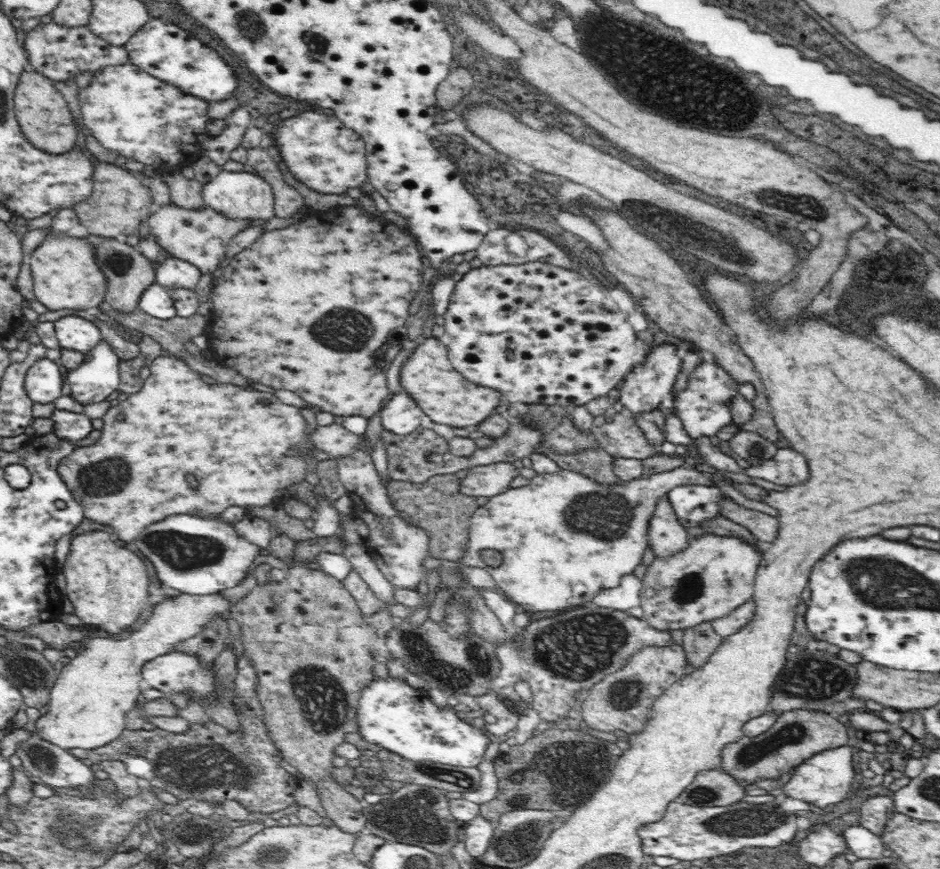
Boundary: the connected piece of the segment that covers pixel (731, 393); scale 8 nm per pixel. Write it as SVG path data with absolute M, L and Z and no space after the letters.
M701 361L690 374L686 388L679 390L672 398L671 405L676 409L676 415L684 426L685 432L697 441L701 437L708 437L715 440L715 435L722 428L732 425L731 401L739 393L739 385L736 379L718 365L716 361Z

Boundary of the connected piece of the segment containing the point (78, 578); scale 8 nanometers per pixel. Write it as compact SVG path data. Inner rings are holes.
M88 532L72 538L70 554L64 562L64 576L66 576L66 594L74 606L76 616L84 625L119 634L132 627L142 615L142 610L148 606L148 572L144 562L130 550L120 548L112 542L108 532Z

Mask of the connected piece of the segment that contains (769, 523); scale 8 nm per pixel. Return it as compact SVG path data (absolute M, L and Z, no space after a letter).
M732 498L722 500L722 516L747 528L758 541L773 543L781 534L777 517L758 510L751 510L734 502Z

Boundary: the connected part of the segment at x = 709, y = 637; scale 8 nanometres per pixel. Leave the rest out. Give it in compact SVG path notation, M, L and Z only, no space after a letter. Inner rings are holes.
M711 621L684 629L682 648L688 664L696 669L706 664L722 641L722 636L712 628Z

